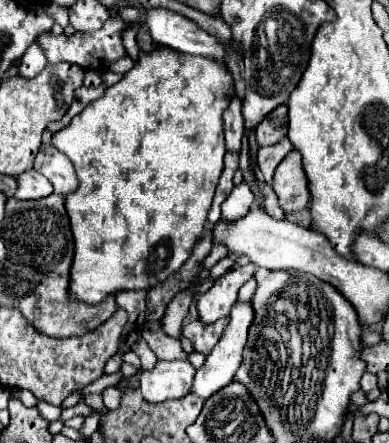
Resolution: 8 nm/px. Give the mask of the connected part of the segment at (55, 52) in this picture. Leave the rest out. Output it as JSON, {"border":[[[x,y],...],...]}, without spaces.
{"border":[[[111,16],[105,26],[97,32],[75,32],[71,36],[53,36],[51,32],[43,32],[37,42],[41,44],[41,48],[45,50],[47,54],[47,60],[49,64],[57,64],[57,62],[71,62],[71,64],[77,64],[81,68],[93,68],[97,72],[103,72],[109,68],[111,62],[123,58],[127,52],[125,52],[125,46],[121,44],[121,34],[123,30],[127,30],[127,22],[121,18],[121,16]]]}

